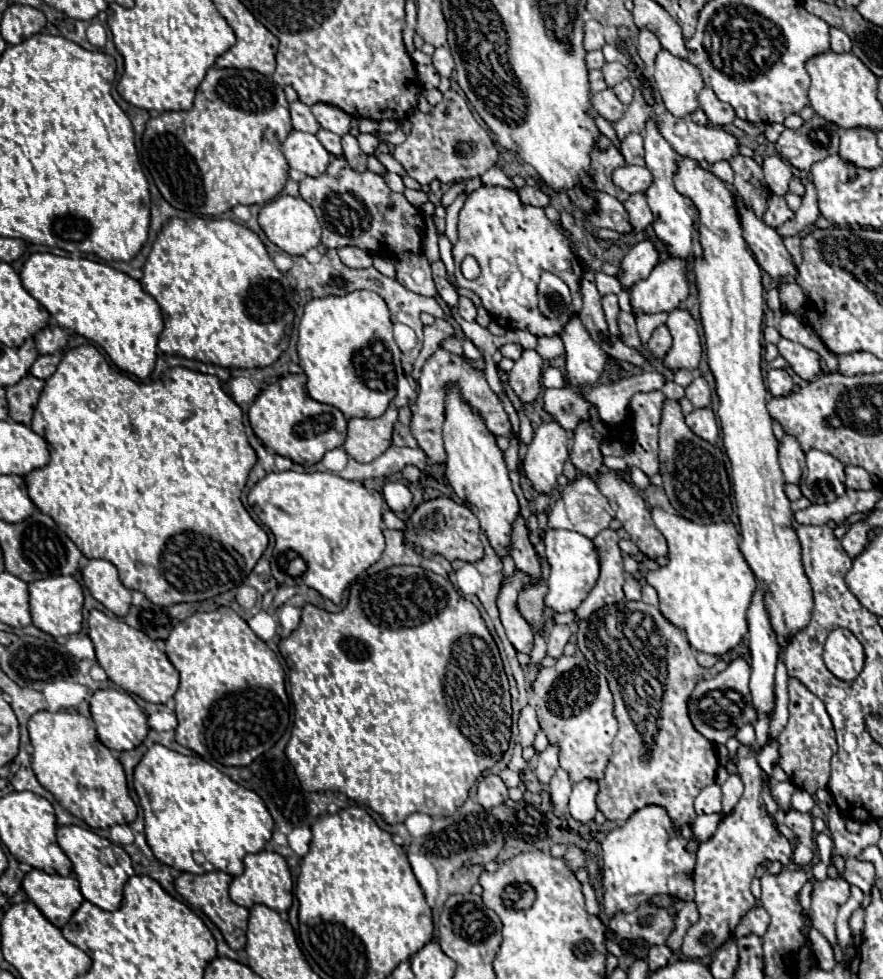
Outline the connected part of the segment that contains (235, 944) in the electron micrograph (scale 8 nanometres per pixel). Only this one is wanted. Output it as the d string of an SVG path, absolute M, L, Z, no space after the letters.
M184 872L180 878L176 878L176 890L178 894L194 908L202 910L222 932L222 936L226 938L228 946L232 950L242 950L246 946L246 930L248 930L248 916L250 912L238 904L232 902L230 894L228 894L228 888L230 888L230 882L232 882L232 876L226 874L226 872L206 872L206 874L188 874Z

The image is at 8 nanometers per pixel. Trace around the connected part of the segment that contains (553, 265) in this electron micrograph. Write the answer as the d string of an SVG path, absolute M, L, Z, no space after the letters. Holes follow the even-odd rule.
M480 186L474 190L458 216L458 244L452 248L456 262L456 282L462 288L472 290L492 314L492 318L506 330L528 330L534 336L560 336L566 320L574 318L582 308L580 278L582 266L574 258L568 240L556 230L542 208L524 206L514 190L500 186ZM466 256L474 256L480 266L480 276L466 280L460 272L460 264ZM542 272L552 272L562 278L570 292L572 304L560 316L560 320L546 320L536 310L536 286Z

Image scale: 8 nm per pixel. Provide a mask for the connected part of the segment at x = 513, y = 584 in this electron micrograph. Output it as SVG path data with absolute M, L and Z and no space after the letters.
M514 572L512 578L506 578L502 584L502 590L498 594L498 610L500 610L500 620L504 624L506 636L512 642L512 646L518 652L530 654L532 646L534 646L534 632L530 628L530 624L520 616L518 608L516 608L516 598L520 588L528 582L530 578L522 572Z

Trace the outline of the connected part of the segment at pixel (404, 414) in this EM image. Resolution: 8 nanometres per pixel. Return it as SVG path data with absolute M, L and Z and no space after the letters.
M408 406L400 408L400 418L398 422L394 424L394 438L392 438L392 444L396 446L408 446L408 448L418 448L418 442L414 440L412 432L410 432L410 418L412 418L412 412Z

